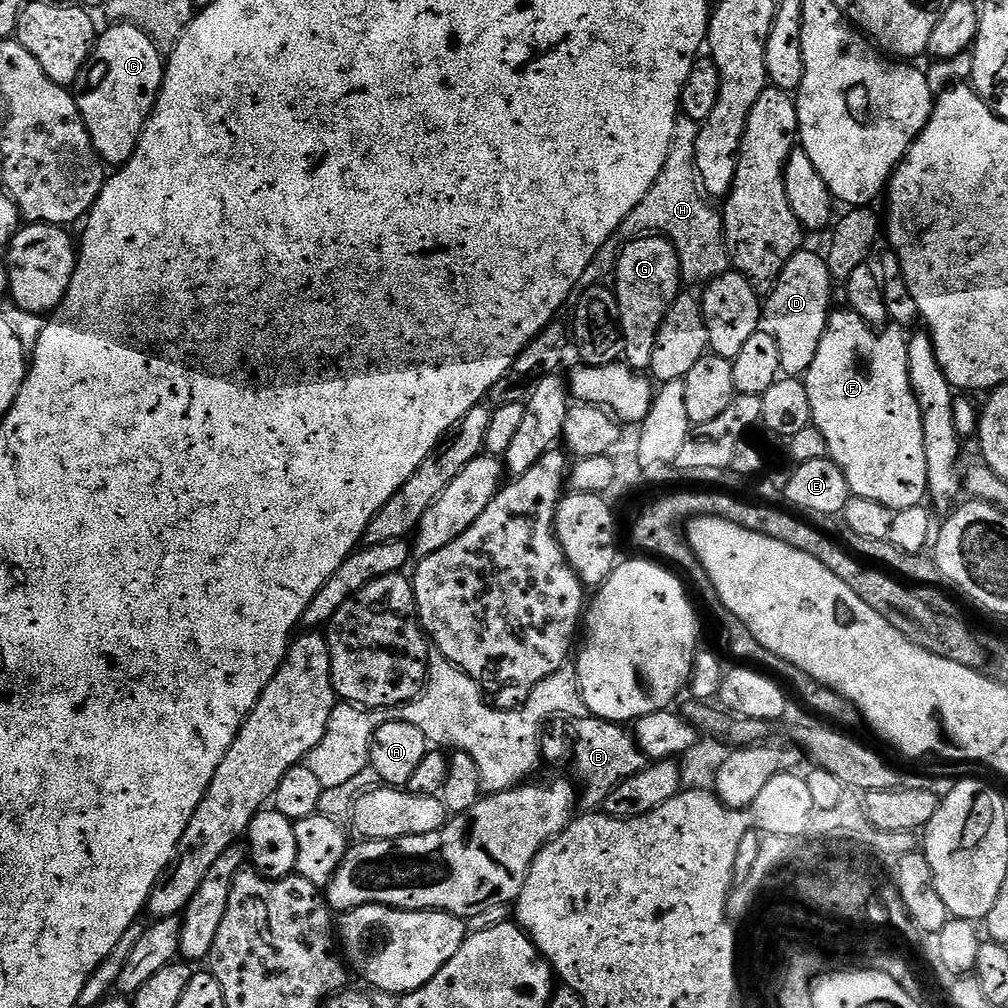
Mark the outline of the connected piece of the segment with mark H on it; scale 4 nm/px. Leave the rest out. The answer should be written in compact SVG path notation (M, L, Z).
M677 119L672 149L666 158L666 166L662 166L662 174L658 174L654 186L650 186L646 198L642 198L642 202L638 202L638 206L634 206L634 210L630 210L627 218L620 223L618 236L624 242L649 234L663 236L676 247L681 281L685 285L705 286L728 274L730 261L724 241L724 217L721 209L712 205L715 203L705 192L698 174L696 139L699 133L700 125L694 121Z

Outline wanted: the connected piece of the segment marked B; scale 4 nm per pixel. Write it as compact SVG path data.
M590 715L586 718L553 719L547 725L542 740L542 760L545 765L548 763L556 768L569 768L573 772L571 775L582 789L583 807L585 804L588 810L599 809L605 798L623 780L638 774L650 763L643 750L636 745L635 735L625 725L597 720Z

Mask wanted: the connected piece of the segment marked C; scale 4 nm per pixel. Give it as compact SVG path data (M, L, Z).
M113 23L99 33L96 46L92 50L92 58L88 62L79 80L74 85L76 105L86 122L86 130L94 142L94 150L108 166L122 166L134 154L140 141L144 127L156 107L156 97L160 94L160 86L164 83L165 61L162 53L150 42L150 38L133 24Z

